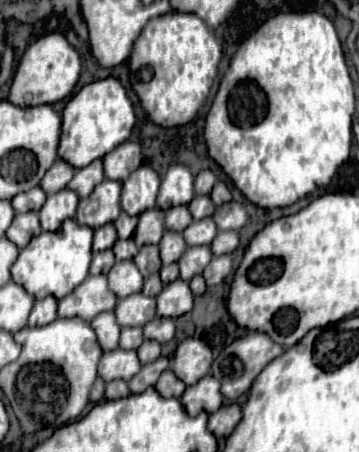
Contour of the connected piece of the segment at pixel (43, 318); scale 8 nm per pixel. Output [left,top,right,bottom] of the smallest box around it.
[29,296,57,326]

